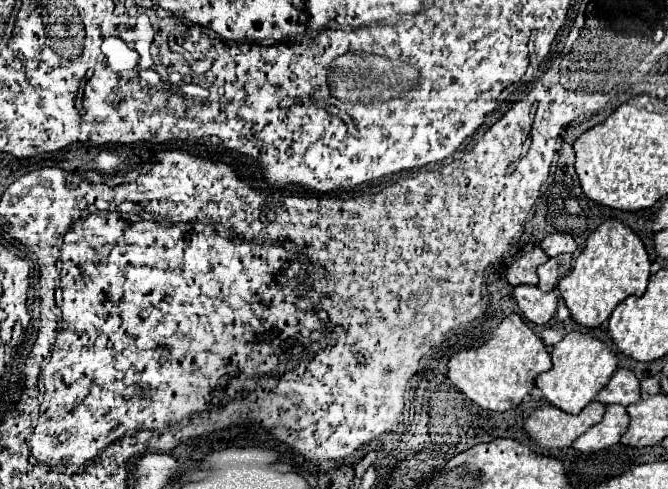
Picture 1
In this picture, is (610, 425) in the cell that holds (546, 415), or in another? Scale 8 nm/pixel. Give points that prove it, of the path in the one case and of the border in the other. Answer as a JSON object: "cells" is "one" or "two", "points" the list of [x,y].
{"cells":"two","points":[[572,447],[573,442],[581,434],[587,432],[591,426],[599,424],[603,419],[606,407]]}

